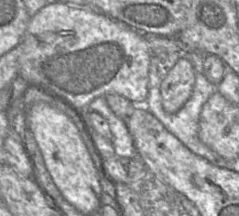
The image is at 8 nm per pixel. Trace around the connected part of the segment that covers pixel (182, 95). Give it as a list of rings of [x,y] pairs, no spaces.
[[[180,54],[174,67],[161,80],[160,93],[163,109],[169,114],[178,112],[190,98],[194,82],[193,66]]]

